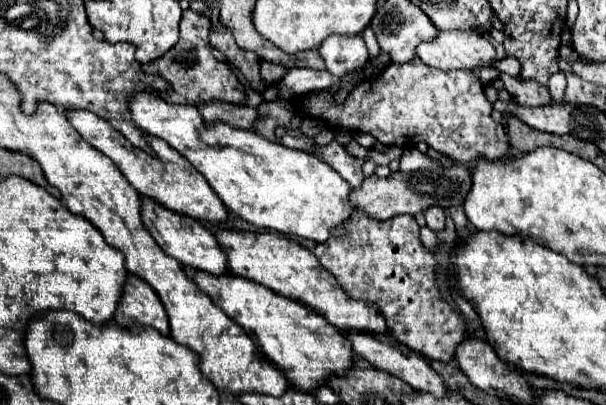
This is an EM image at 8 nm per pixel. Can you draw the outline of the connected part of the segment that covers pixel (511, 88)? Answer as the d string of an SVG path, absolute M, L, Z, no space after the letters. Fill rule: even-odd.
M504 72L500 74L500 80L502 80L504 88L516 98L518 104L540 106L540 104L546 104L552 100L548 90L542 84L538 84L536 80L520 80L520 78L512 78Z

